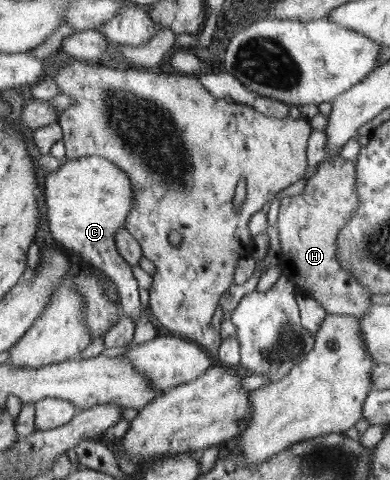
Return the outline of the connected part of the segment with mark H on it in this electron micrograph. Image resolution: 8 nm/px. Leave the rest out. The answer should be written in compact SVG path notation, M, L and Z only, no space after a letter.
M339 153L332 160L318 164L312 178L306 180L302 194L281 200L277 225L282 249L278 255L278 266L299 291L318 300L327 314L360 318L372 306L372 292L362 286L352 272L345 270L336 252L339 244L337 235L345 229L353 217L353 210L358 207L355 184L355 162L348 162Z

